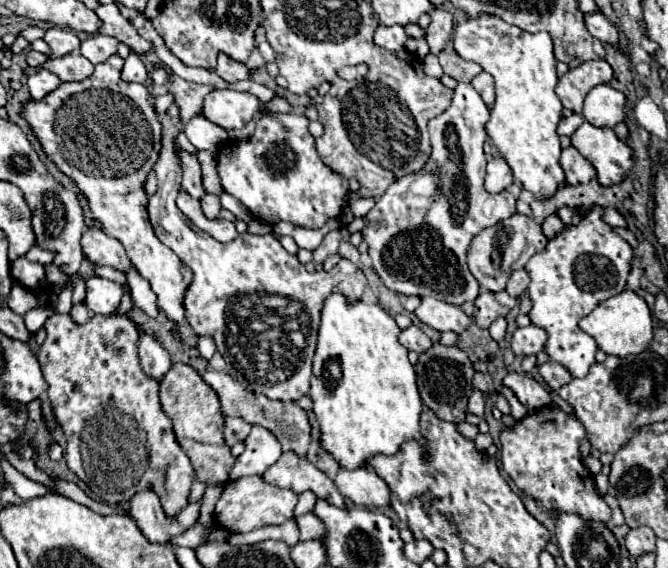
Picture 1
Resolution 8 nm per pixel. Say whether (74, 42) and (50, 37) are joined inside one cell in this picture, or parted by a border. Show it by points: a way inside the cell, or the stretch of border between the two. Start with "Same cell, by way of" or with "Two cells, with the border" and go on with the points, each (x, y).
Same cell, by way of (62, 37)

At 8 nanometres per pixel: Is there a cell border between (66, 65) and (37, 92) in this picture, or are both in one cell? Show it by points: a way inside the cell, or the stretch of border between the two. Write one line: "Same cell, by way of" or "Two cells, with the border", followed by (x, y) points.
Two cells, with the border (30, 76), (33, 76), (33, 74), (37, 74), (39, 70), (44, 69), (53, 72), (53, 74), (56, 74), (62, 83)

